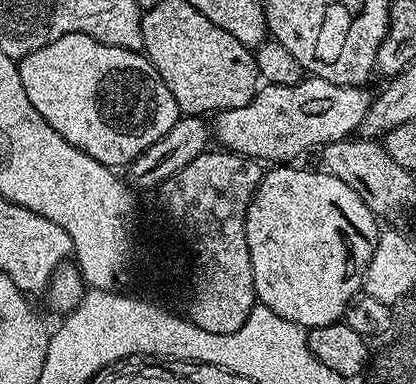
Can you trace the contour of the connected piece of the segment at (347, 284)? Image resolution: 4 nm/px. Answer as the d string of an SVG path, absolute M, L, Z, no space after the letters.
M279 164L268 169L264 173L263 179L259 181L259 187L256 188L255 194L251 197L251 203L247 209L247 219L245 220L245 236L253 264L253 284L255 285L256 299L273 312L277 312L277 316L285 316L285 320L295 322L304 328L324 326L340 321L347 311L349 300L353 300L353 296L362 291L365 268L369 268L369 260L373 256L373 248L377 244L381 229L380 223L375 222L378 222L377 215L368 208L365 200L361 200L361 196L357 192L353 192L353 188L349 188L349 184L345 184L345 180L337 180L337 176L328 174L319 168L316 170L298 170L295 164Z

